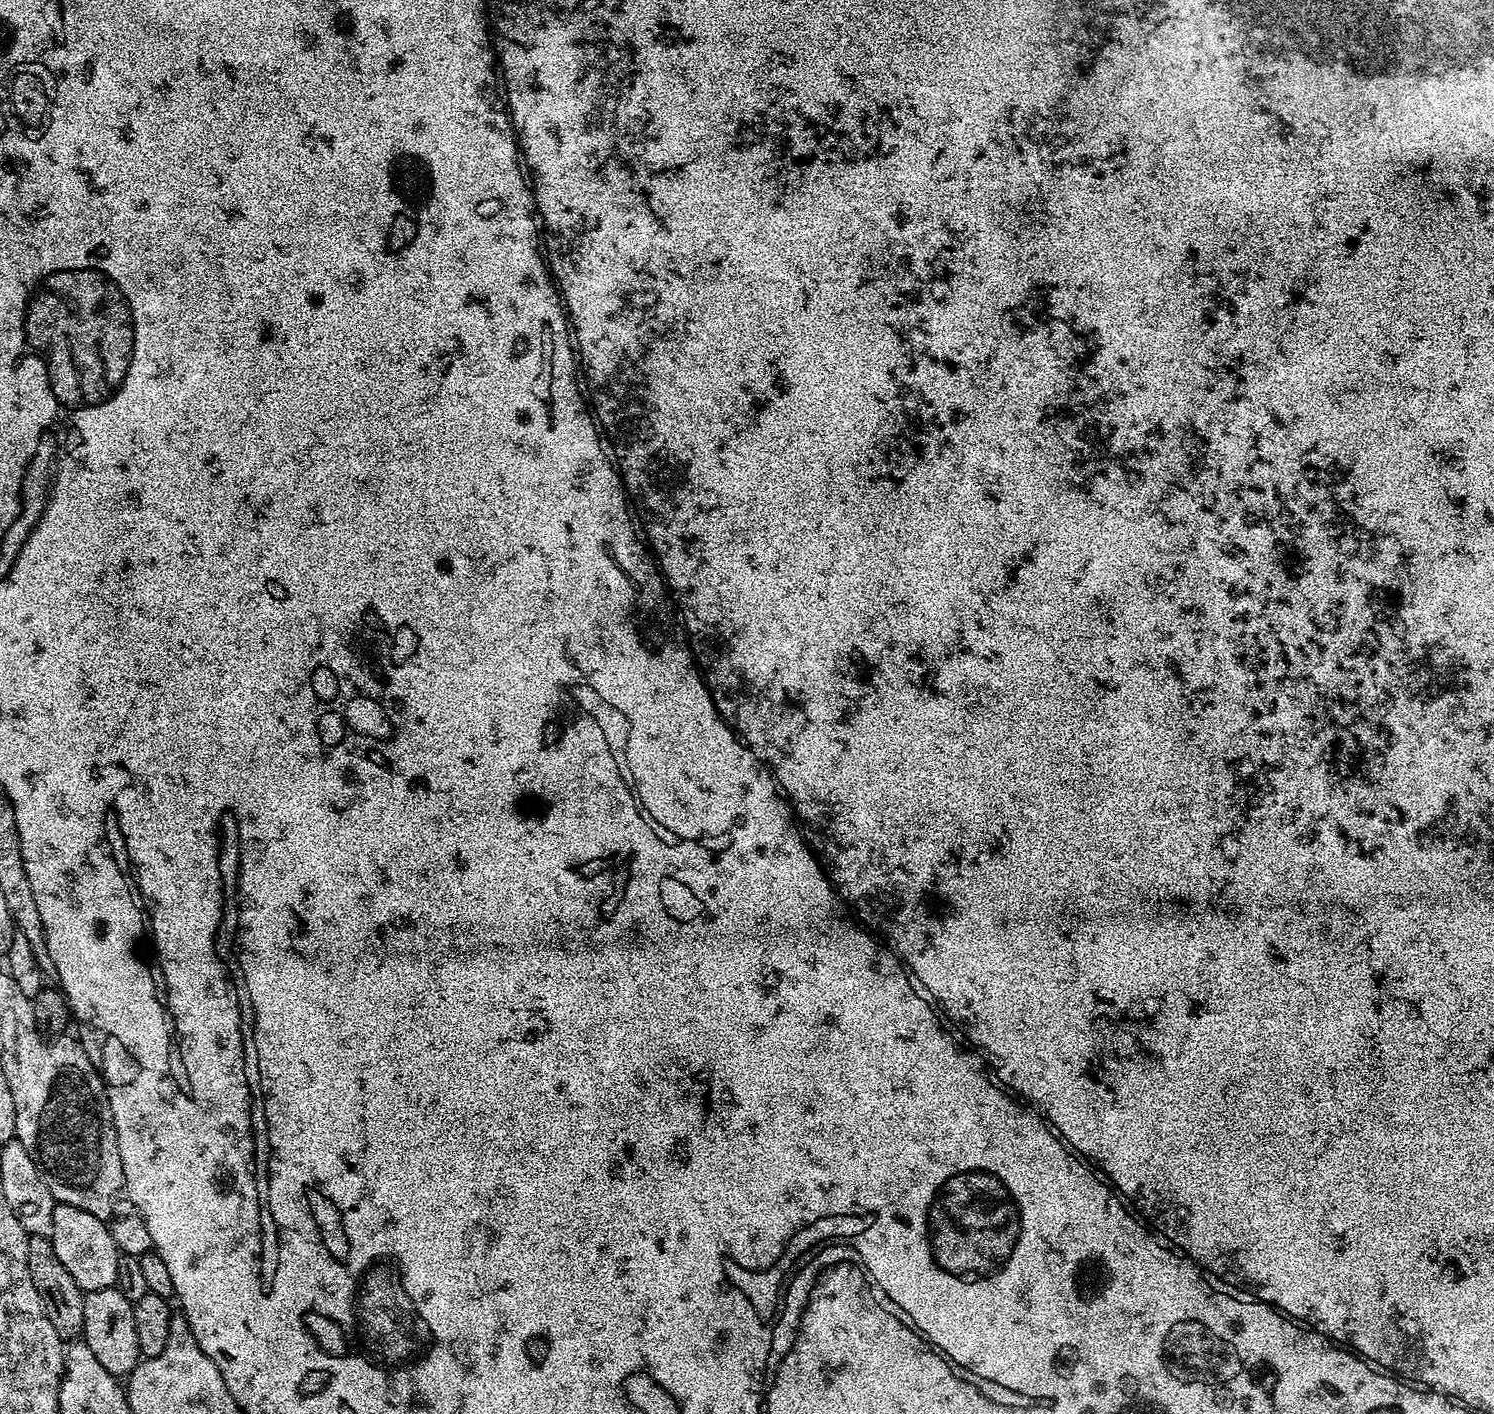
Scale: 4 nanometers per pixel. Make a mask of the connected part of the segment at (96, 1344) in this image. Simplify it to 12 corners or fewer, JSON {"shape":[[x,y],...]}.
{"shape":[[86,1292],[82,1342],[111,1376],[142,1359],[133,1301]]}

